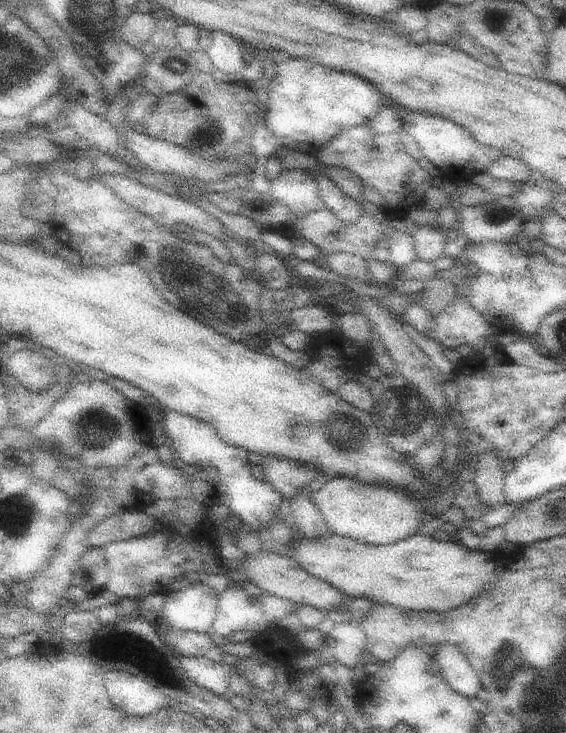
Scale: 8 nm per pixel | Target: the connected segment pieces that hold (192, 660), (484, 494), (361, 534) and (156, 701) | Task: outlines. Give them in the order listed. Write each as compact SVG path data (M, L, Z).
M186 656L180 658L180 665L186 675L198 686L220 697L230 695L228 684L231 673L226 665L205 657Z
M488 450L479 456L473 484L476 486L480 504L483 506L507 503L504 490L508 470L504 465L494 450Z
M334 477L314 492L313 500L334 535L374 547L391 546L415 536L426 520L426 510L413 495L395 487L362 484L357 479Z
M110 670L104 678L106 692L112 704L126 715L144 717L154 715L171 701L156 686L127 671Z

